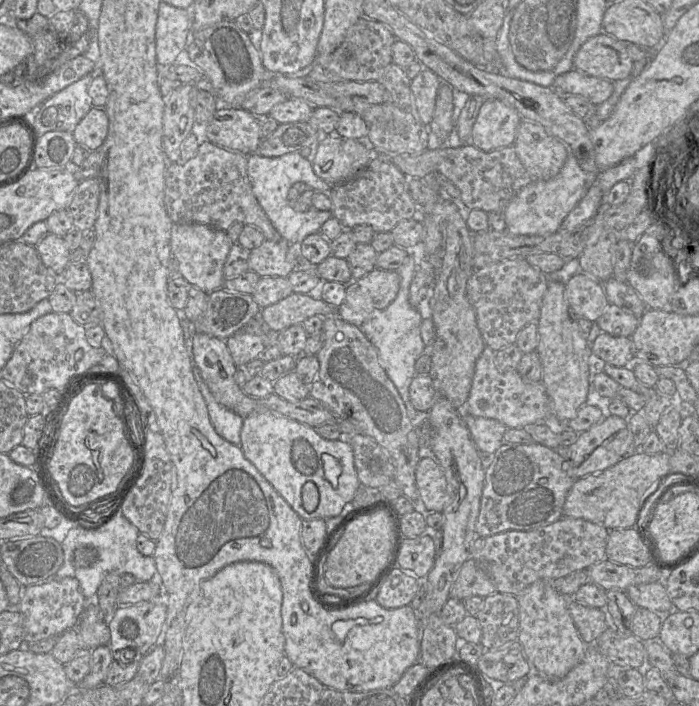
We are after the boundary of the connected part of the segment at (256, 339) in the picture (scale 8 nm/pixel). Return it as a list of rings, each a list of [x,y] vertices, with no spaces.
[[[239,331],[225,341],[236,366],[245,366],[275,342],[275,334],[277,333],[255,335]]]

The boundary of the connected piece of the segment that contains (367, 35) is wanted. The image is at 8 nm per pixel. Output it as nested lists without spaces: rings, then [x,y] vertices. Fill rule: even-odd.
[[[366,16],[352,25],[343,43],[330,56],[316,56],[313,65],[305,72],[317,82],[378,81],[392,62],[392,46],[396,37],[383,23]]]

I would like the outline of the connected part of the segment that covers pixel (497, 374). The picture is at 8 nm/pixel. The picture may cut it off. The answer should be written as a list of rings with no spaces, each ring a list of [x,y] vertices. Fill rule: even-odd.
[[[486,346],[476,361],[469,397],[463,410],[475,417],[497,420],[507,428],[523,428],[549,418],[550,400],[541,381],[527,383],[516,369],[499,370],[495,365],[495,351]]]

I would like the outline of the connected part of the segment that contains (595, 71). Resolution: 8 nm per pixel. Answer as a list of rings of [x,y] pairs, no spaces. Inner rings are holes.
[[[602,31],[580,47],[574,57],[574,68],[609,81],[625,79],[630,76],[634,65],[627,44],[633,43],[620,41]]]

